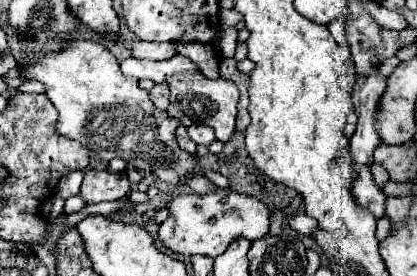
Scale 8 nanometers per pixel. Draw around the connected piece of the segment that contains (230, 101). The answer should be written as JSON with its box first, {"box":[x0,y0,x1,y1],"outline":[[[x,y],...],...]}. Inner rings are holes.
{"box":[167,73,239,141],"outline":[[[183,73],[173,75],[169,79],[171,87],[171,103],[167,107],[169,117],[177,117],[183,125],[203,123],[215,129],[219,141],[229,141],[235,131],[235,115],[237,115],[237,101],[239,89],[235,83],[227,79],[207,79],[201,73]]]}

